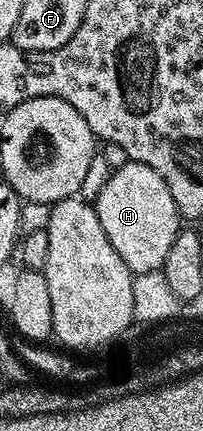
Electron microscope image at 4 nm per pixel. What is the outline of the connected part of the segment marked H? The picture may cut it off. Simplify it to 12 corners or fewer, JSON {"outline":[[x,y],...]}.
{"outline":[[134,162],[93,203],[132,274],[158,272],[181,230],[165,178]]}

